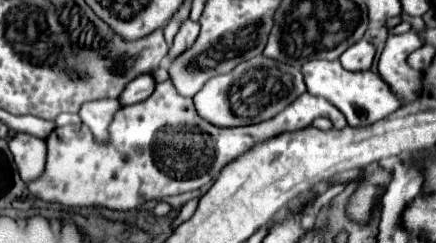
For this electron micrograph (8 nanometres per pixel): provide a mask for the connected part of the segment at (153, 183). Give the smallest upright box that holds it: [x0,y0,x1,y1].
[28,81,348,211]

